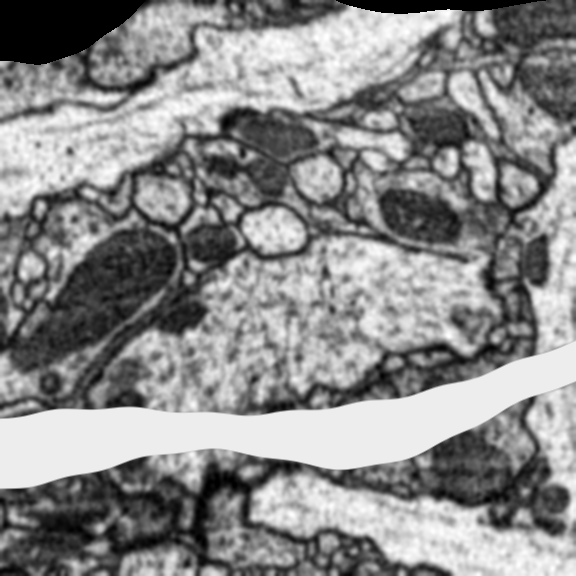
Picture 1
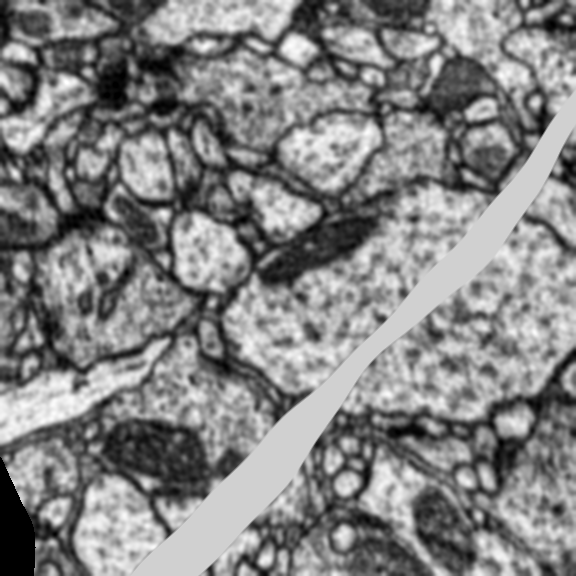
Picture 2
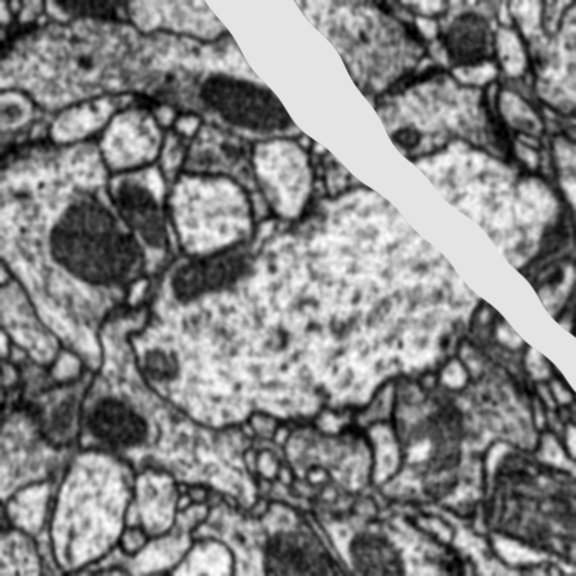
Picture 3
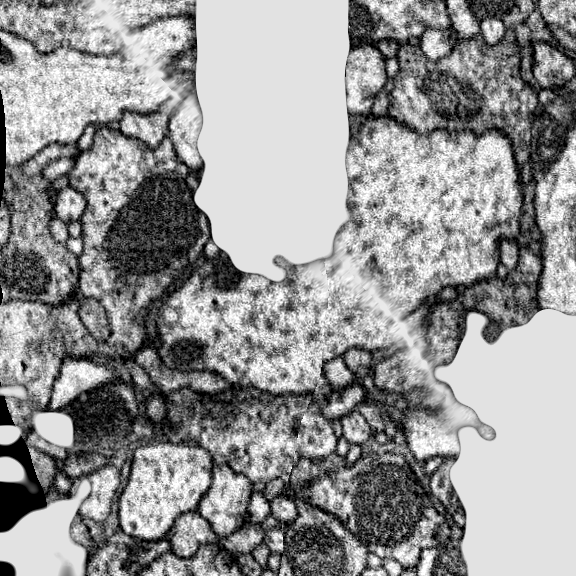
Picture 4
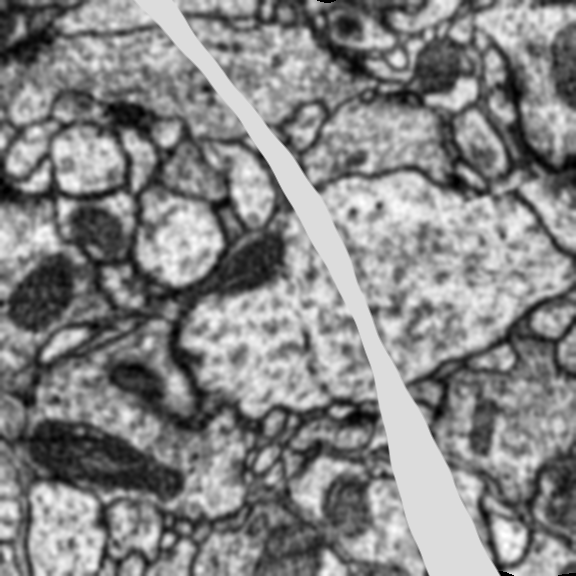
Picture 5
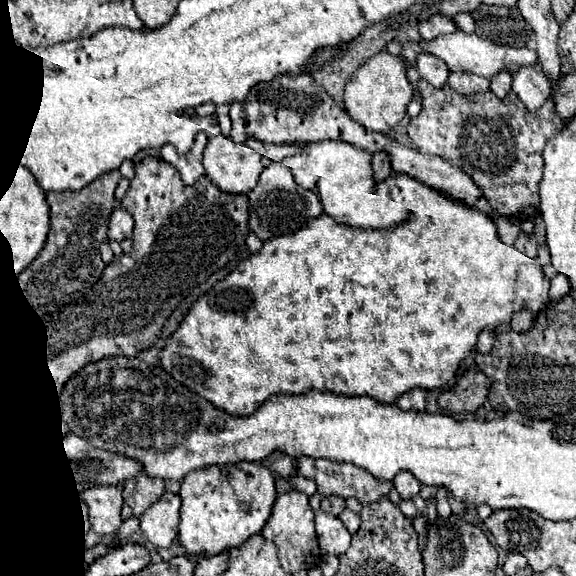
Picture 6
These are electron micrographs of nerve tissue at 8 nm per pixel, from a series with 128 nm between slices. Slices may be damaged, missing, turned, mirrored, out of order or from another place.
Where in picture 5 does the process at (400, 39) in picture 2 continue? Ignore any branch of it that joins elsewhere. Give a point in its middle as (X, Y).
(451, 0)

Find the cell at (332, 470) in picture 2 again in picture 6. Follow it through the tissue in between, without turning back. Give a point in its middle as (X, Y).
(407, 486)

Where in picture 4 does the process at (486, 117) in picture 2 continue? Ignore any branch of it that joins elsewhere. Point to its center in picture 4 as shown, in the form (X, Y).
(493, 30)

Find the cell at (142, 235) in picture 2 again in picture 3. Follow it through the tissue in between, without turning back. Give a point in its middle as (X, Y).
(140, 194)

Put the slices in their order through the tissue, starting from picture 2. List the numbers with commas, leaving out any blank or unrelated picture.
2, 5, 3, 4, 1, 6

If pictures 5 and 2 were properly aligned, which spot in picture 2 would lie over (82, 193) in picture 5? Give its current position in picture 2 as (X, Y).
(144, 204)

